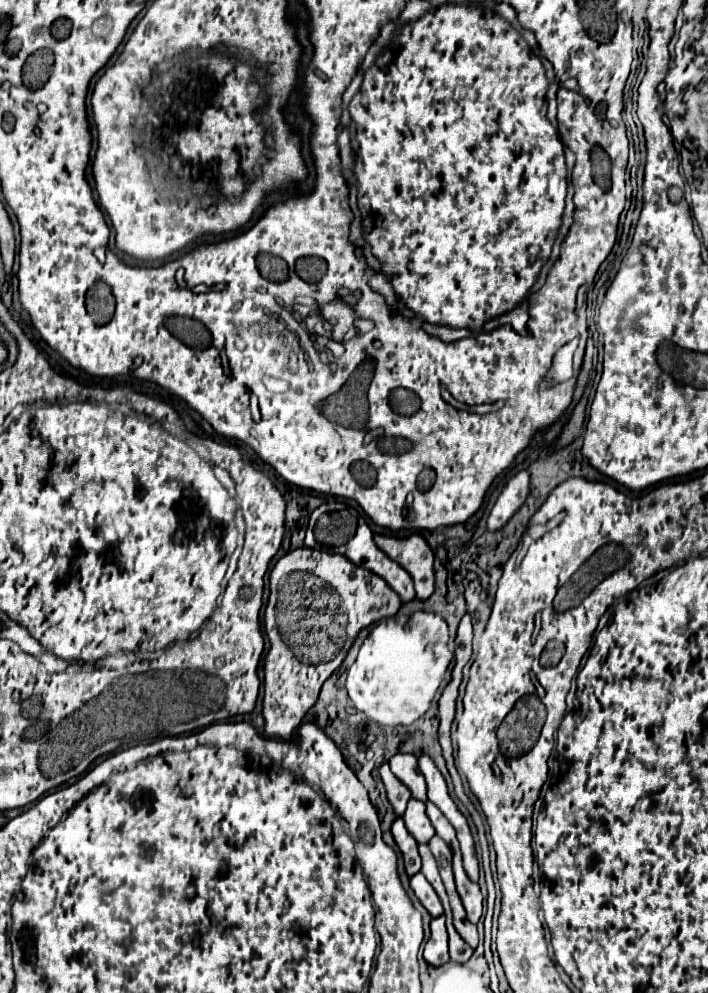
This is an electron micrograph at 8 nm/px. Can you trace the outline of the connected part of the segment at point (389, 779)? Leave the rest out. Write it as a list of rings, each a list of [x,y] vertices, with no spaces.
[[[384,763],[380,767],[380,777],[382,777],[382,783],[386,787],[386,795],[388,795],[388,801],[390,805],[394,807],[394,813],[396,815],[402,815],[406,811],[406,803],[410,799],[410,791],[404,787],[404,783],[400,783],[396,779],[396,775],[390,771],[388,763]]]

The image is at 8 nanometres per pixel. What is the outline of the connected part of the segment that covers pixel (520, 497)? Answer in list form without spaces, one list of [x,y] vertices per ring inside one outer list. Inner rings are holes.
[[[520,471],[518,475],[514,475],[508,481],[504,491],[500,493],[500,497],[488,517],[488,531],[502,529],[510,521],[510,517],[522,507],[522,503],[528,497],[528,491],[530,491],[530,477],[526,471]]]

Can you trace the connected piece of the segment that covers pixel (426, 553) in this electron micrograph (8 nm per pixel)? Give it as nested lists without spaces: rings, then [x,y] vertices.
[[[418,533],[406,539],[376,535],[374,541],[378,549],[408,571],[416,587],[416,599],[426,601],[434,593],[434,553],[424,537]]]

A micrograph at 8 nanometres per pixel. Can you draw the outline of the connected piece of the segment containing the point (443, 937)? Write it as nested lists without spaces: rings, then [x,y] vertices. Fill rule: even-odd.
[[[444,915],[432,919],[430,923],[430,939],[424,945],[424,959],[438,967],[444,965],[450,957],[448,957],[448,933],[446,933],[446,925],[444,925]]]

